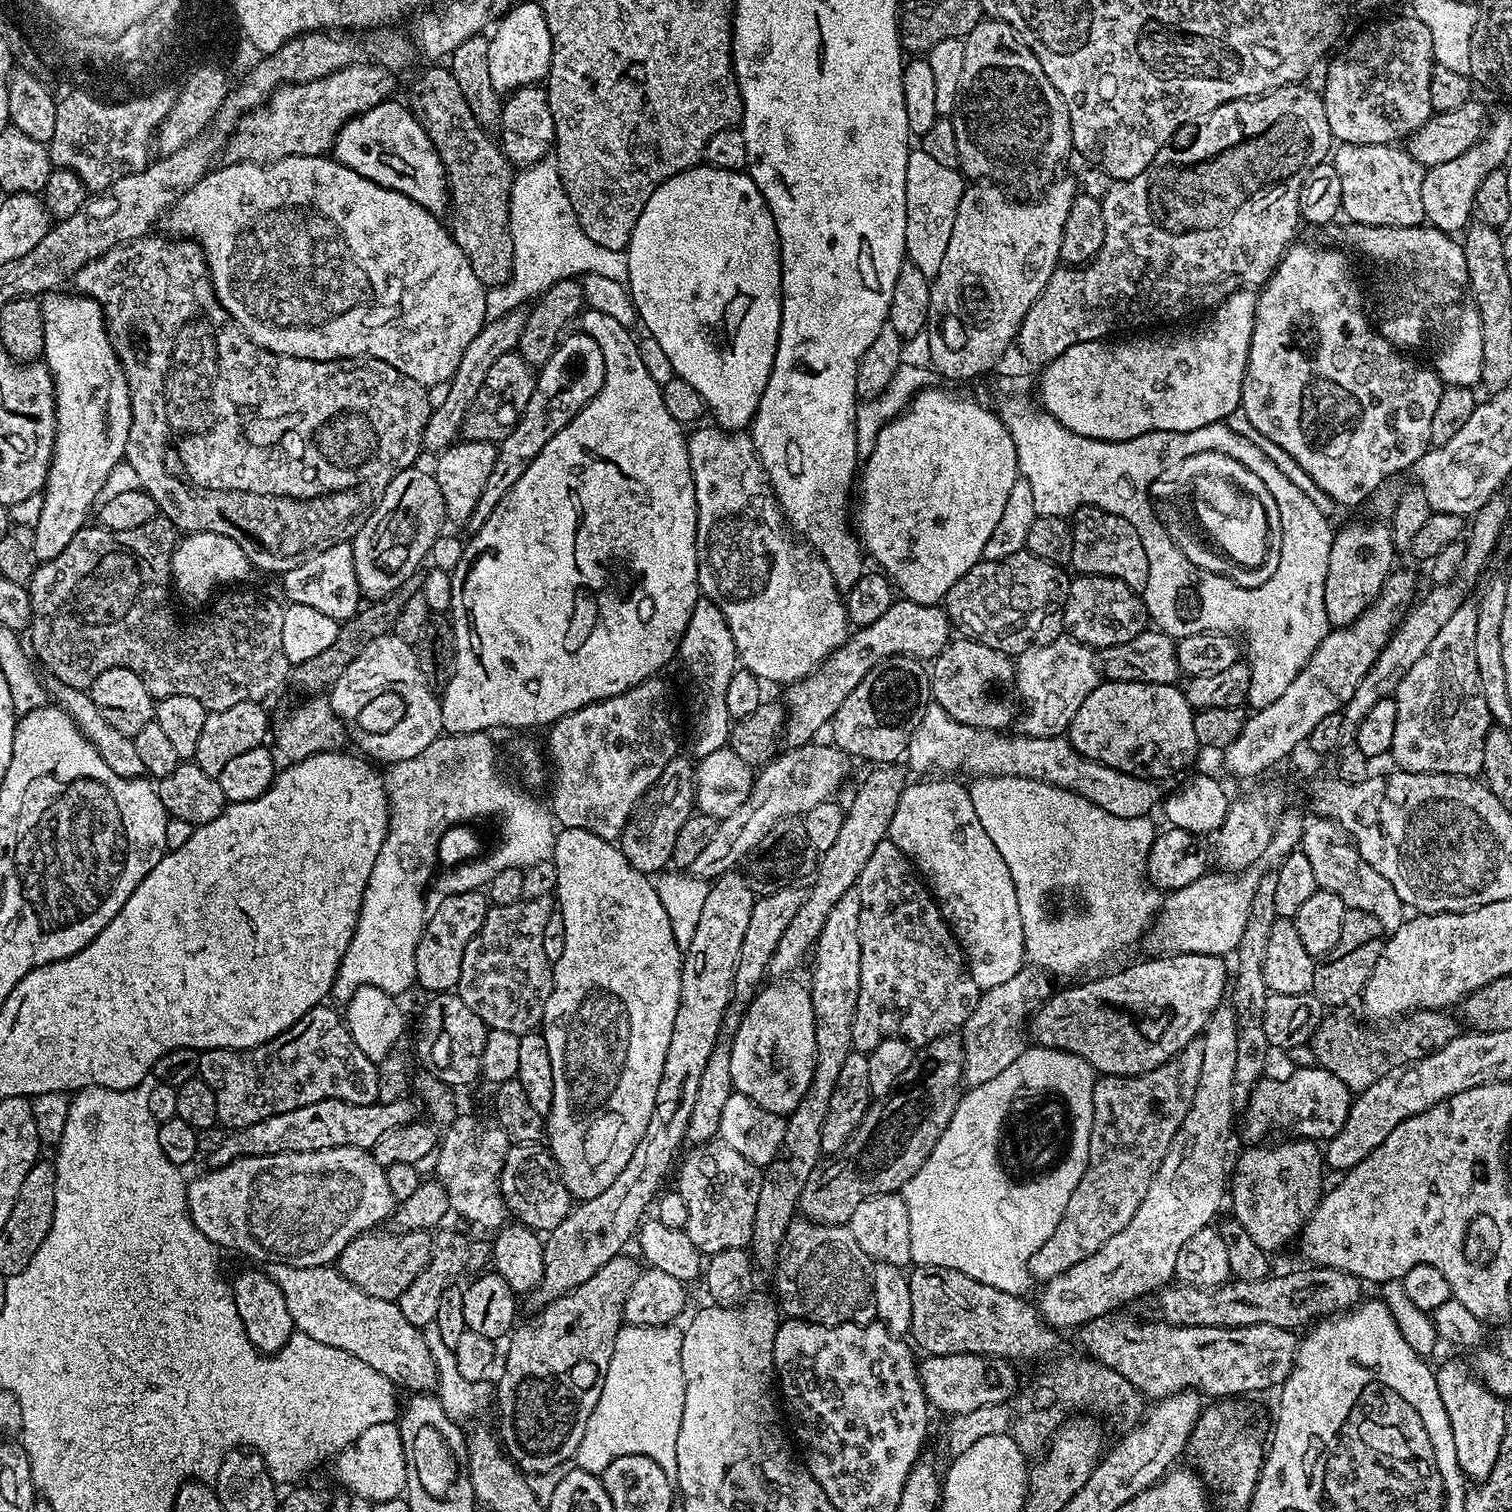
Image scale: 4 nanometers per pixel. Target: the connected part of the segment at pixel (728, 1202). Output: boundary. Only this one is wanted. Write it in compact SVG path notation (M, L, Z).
M716 1140L693 1145L678 1172L676 1190L686 1203L685 1232L706 1256L726 1249L747 1247L752 1240L754 1215L764 1181L763 1169Z

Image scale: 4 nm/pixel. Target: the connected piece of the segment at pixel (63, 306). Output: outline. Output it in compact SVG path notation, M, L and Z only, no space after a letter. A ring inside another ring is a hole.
M48 294L42 300L45 318L42 360L47 364L52 375L52 384L56 387L56 441L48 465L48 481L45 482L42 493L42 510L34 525L34 546L31 554L40 562L58 558L58 554L62 554L62 550L70 546L70 538L74 538L74 534L78 534L78 530L89 523L88 511L91 510L92 503L93 508L97 503L96 495L105 491L110 470L114 470L114 466L124 460L132 421L132 392L128 388L130 380L126 375L126 368L124 372L123 366L116 361L112 340L104 329L106 317L103 308L90 296L58 295Z

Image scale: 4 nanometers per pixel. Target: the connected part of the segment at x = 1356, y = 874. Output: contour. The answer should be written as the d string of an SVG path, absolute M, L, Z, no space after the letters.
M1317 815L1312 821L1309 819L1304 825L1298 848L1306 854L1314 870L1317 888L1338 894L1347 908L1366 910L1366 914L1372 914L1378 918L1378 922L1382 922L1385 933L1391 934L1404 924L1406 905L1398 898L1398 894L1394 894L1394 886L1390 886L1390 882L1386 882L1386 878L1382 878L1382 874L1378 874L1378 870L1374 870L1374 866L1370 866L1362 854L1358 854L1356 845L1333 820Z

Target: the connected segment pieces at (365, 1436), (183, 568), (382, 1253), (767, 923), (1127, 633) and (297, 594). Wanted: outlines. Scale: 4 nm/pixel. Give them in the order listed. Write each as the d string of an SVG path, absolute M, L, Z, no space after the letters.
M395 1421L379 1423L364 1430L353 1444L349 1444L343 1451L337 1453L334 1460L334 1465L335 1464L336 1476L339 1482L349 1489L346 1489L349 1493L354 1492L358 1497L368 1500L367 1502L376 1503L378 1501L399 1499L407 1489L408 1467L405 1462L405 1452L401 1442L400 1427Z
M193 532L185 535L172 552L171 583L188 600L213 599L212 591L223 584L240 586L248 575L253 575L252 563L246 558L242 546L222 534Z
M369 1230L354 1237L342 1250L338 1267L350 1283L366 1294L396 1302L406 1290L406 1286L410 1286L410 1282L414 1282L414 1278L418 1278L418 1274L422 1274L422 1270L428 1265L432 1236L427 1231L380 1231L384 1230Z
M800 886L783 888L777 892L772 892L768 896L759 897L756 905L750 910L750 922L746 925L746 934L742 937L742 950L738 950L738 962L734 970L732 1001L724 1014L722 1028L725 1033L735 1032L740 1024L740 1019L744 1016L746 1005L752 1001L753 996L760 991L765 983L766 977L769 975L768 967L770 966L771 955L774 954L778 942L781 941L782 932L793 921L794 914L802 906L805 893L805 889Z
M1077 575L1069 583L1064 607L1064 626L1067 635L1093 650L1103 650L1138 638L1149 627L1149 614L1137 589L1118 578Z
M351 543L335 544L314 554L306 562L283 573L282 580L284 580L285 596L283 599L288 604L311 606L329 618L343 622L360 611L362 607L362 593L358 586L358 574L354 570Z

